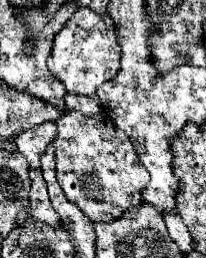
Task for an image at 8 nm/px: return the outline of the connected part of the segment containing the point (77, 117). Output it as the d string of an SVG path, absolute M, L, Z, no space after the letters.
M65 111L65 115L57 121L57 129L59 129L59 133L57 133L57 139L53 141L55 161L57 161L57 181L63 187L63 193L67 195L67 199L71 203L77 203L77 207L81 207L81 211L85 211L85 215L89 215L89 219L93 219L95 223L117 219L129 207L137 207L143 203L141 191L149 183L149 173L139 163L137 151L135 151L133 143L129 141L129 137L125 135L125 131L115 127L113 119L109 119L109 115L105 115L105 111L91 115L91 117L85 117L77 111Z

